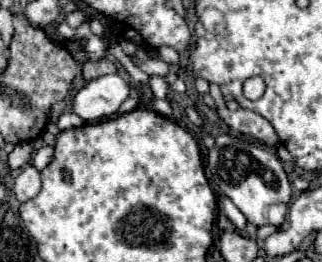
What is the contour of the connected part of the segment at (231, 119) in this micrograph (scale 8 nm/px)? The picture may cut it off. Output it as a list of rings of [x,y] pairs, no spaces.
[[[211,85],[209,93],[215,99],[215,107],[217,107],[215,111],[217,111],[219,119],[225,121],[233,131],[249,135],[253,139],[259,139],[259,141],[263,141],[271,147],[275,147],[279,143],[277,133],[275,133],[275,129],[271,127],[271,123],[267,119],[263,119],[261,115],[257,115],[255,111],[249,111],[249,109],[229,111],[227,105],[225,105],[225,99],[219,97],[219,87],[217,85]]]

